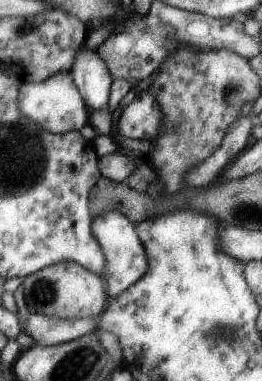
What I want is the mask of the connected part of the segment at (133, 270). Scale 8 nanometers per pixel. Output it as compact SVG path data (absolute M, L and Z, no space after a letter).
M106 211L92 220L92 230L99 245L107 258L107 272L105 275L107 293L111 299L123 290L134 285L140 277L145 276L150 264L146 248L134 223L120 211Z

